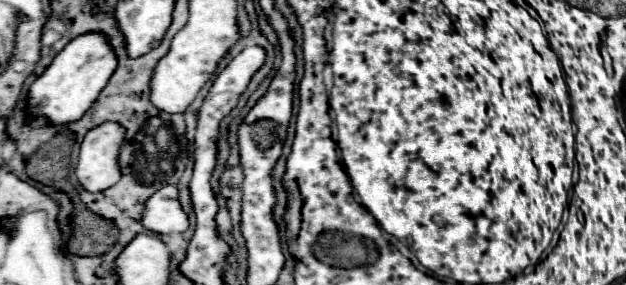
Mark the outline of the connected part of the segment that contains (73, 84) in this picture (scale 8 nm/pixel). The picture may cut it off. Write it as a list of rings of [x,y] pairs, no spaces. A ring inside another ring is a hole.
[[[88,31],[74,37],[52,61],[52,65],[32,83],[30,87],[30,111],[34,115],[44,115],[52,125],[66,125],[80,119],[92,103],[98,99],[100,91],[110,81],[118,67],[118,55],[102,31]]]

